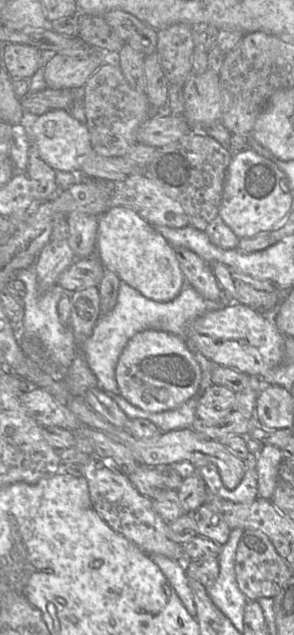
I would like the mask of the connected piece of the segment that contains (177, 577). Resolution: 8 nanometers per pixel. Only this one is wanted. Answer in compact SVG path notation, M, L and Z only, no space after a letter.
M147 554L150 559L160 568L173 587L183 605L190 615L196 616L196 607L193 600L192 591L188 585L185 567L182 561L175 561L163 555Z

